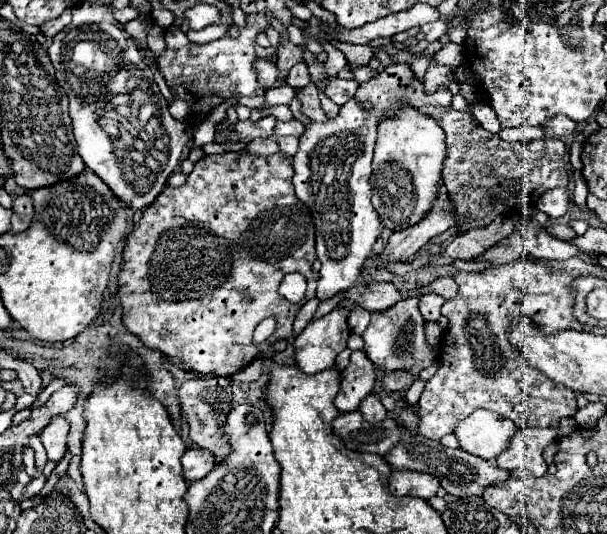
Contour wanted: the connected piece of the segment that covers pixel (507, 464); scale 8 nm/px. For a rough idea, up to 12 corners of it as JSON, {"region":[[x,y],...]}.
{"region":[[557,428],[517,430],[495,464],[505,470],[547,472],[543,450]]}

